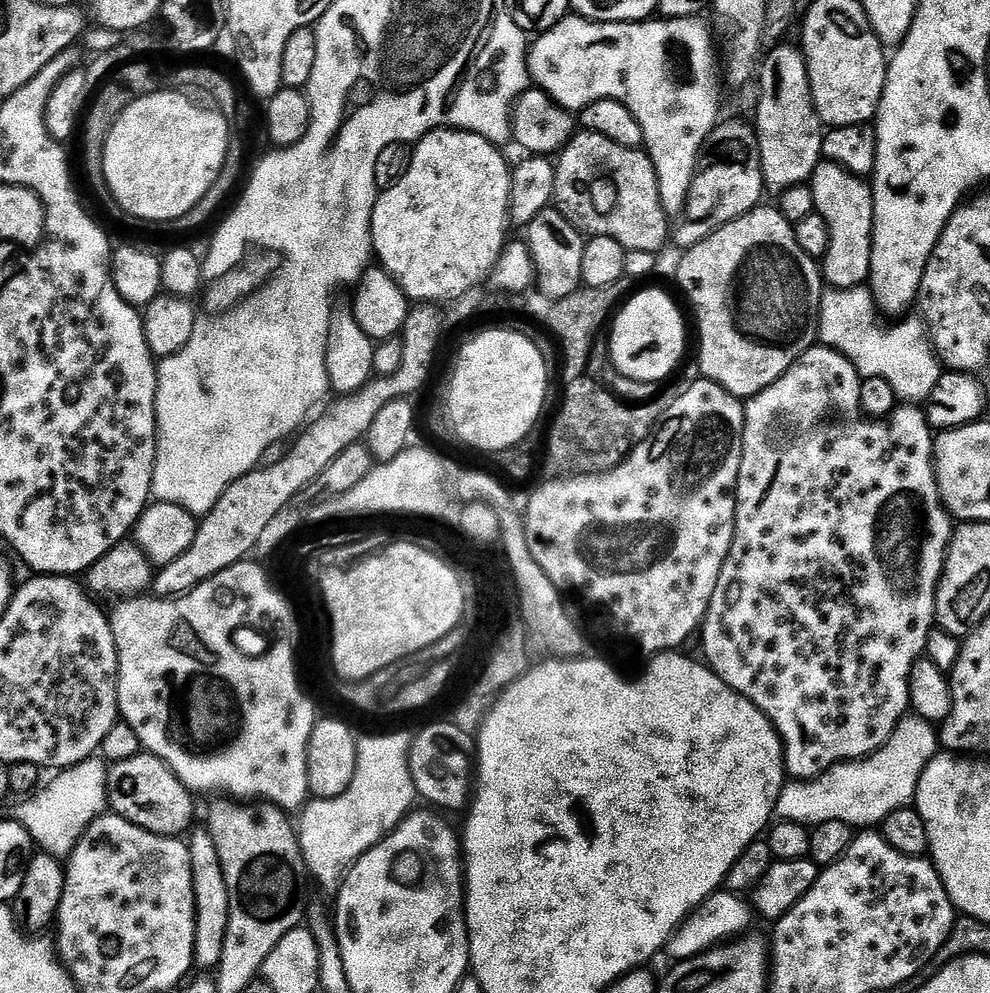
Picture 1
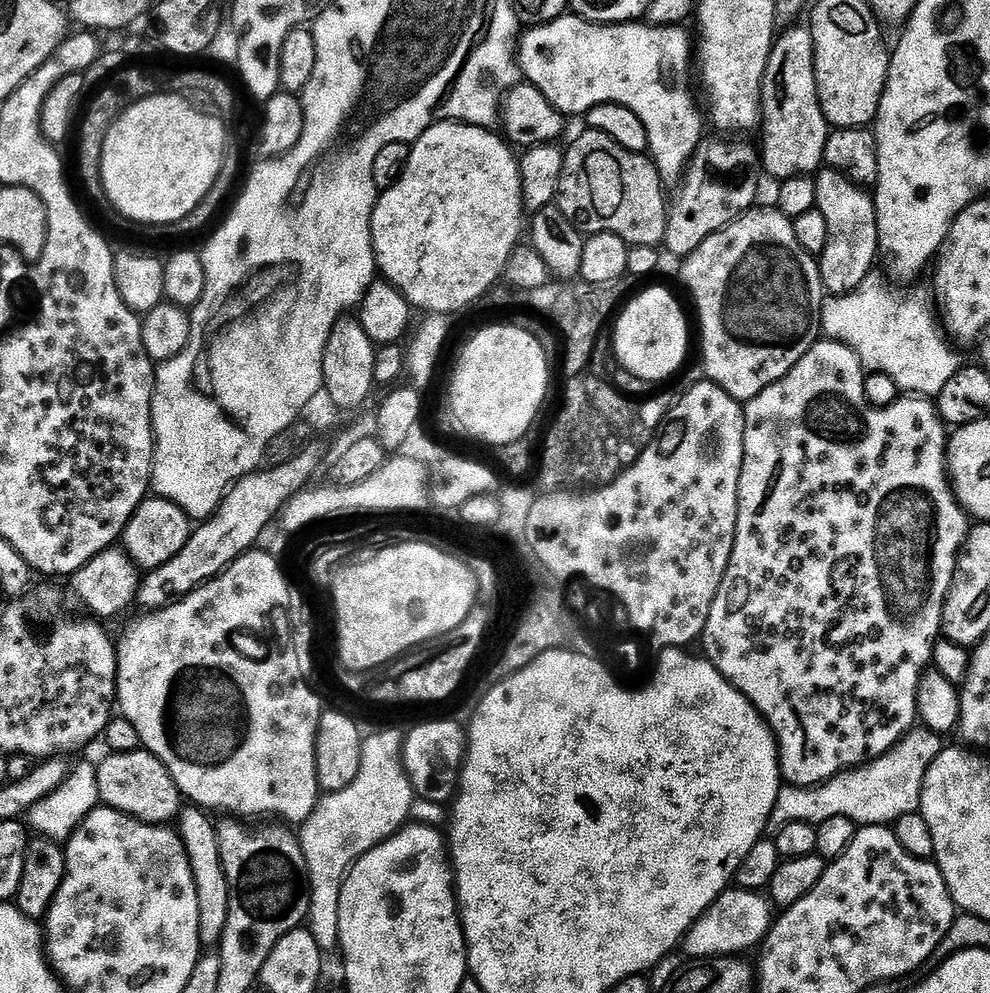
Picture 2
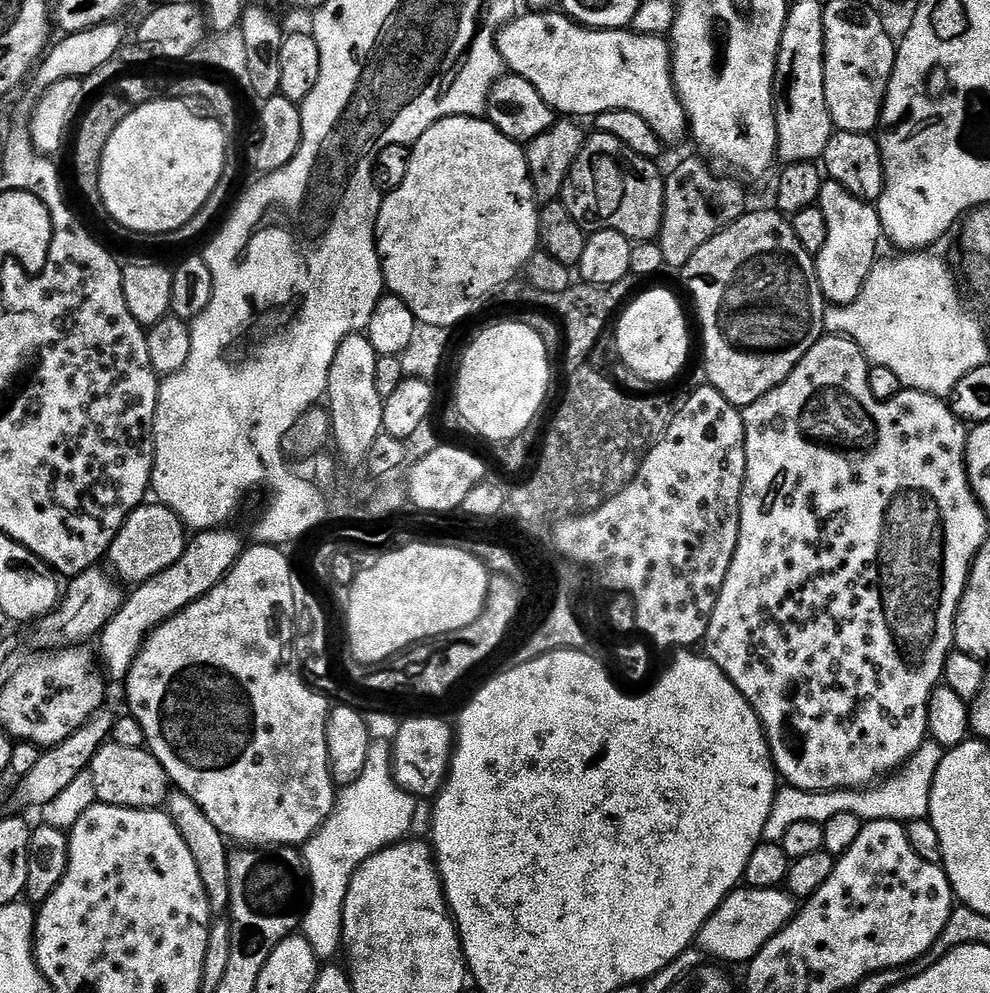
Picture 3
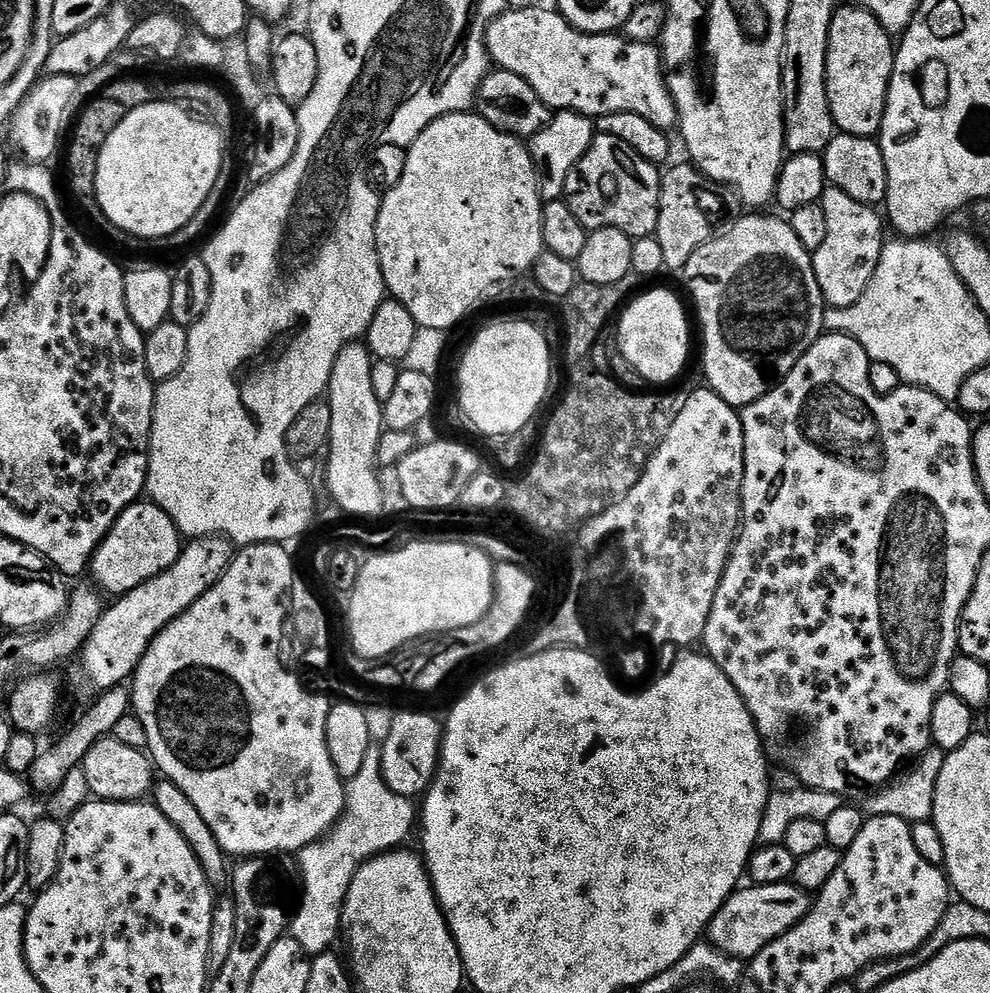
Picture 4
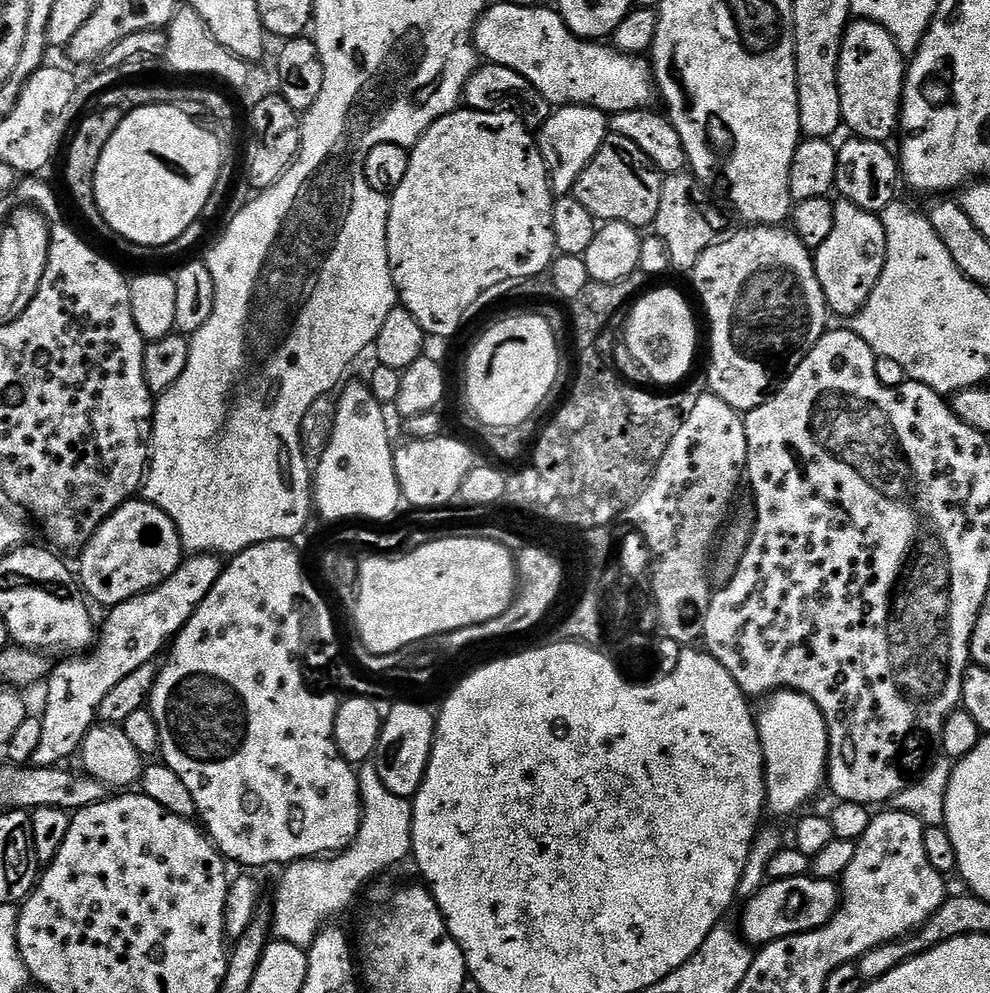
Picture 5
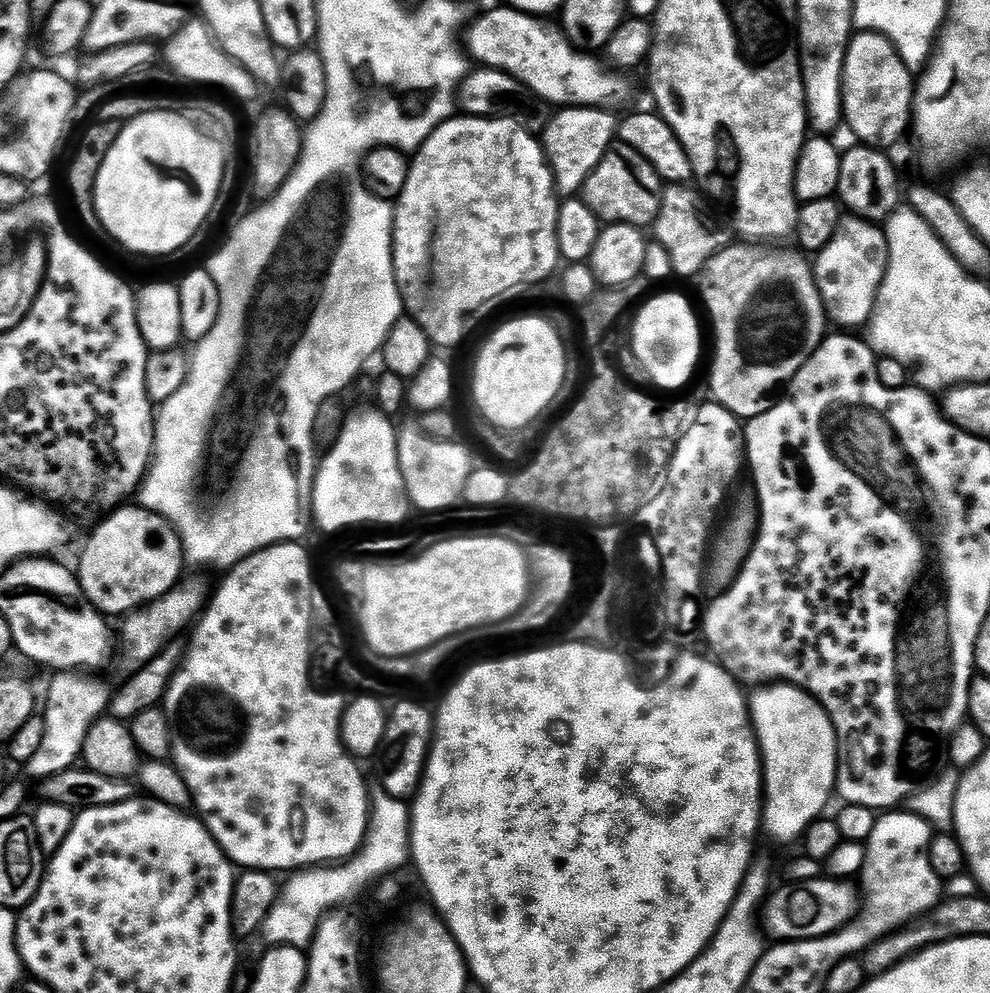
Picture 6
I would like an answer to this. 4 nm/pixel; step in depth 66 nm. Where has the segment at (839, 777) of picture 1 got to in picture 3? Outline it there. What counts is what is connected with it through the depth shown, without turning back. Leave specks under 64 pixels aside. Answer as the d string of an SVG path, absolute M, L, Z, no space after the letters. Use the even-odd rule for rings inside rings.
M929 738L924 741L924 745L909 757L906 764L901 764L895 772L887 778L881 779L875 786L865 787L863 790L841 790L838 792L807 792L801 788L784 786L779 789L772 803L770 818L766 818L766 830L764 840L768 842L778 842L782 834L786 834L789 826L794 826L797 822L818 822L825 824L836 814L854 814L863 822L869 820L898 820L907 822L910 820L922 820L927 817L930 810L930 790L934 786L934 774L938 774L938 766L942 762L946 749L935 740Z

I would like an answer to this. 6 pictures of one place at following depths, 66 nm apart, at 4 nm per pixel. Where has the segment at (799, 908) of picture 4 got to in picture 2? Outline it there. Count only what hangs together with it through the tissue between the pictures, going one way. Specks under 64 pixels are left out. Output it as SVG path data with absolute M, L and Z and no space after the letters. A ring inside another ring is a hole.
M739 886L729 887L712 905L694 922L688 935L684 937L683 951L696 956L697 961L709 958L736 958L740 952L748 952L752 947L763 945L764 938L774 923L773 905L767 895L751 892Z

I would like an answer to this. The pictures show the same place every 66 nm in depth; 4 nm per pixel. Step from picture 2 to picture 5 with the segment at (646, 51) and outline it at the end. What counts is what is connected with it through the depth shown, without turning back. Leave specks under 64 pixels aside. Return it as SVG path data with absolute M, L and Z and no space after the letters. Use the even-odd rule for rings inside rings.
M493 3L474 33L477 53L487 63L506 66L534 86L553 106L597 108L605 114L648 108L654 100L649 61L617 52L615 47L575 36L559 11L527 8L524 4Z

